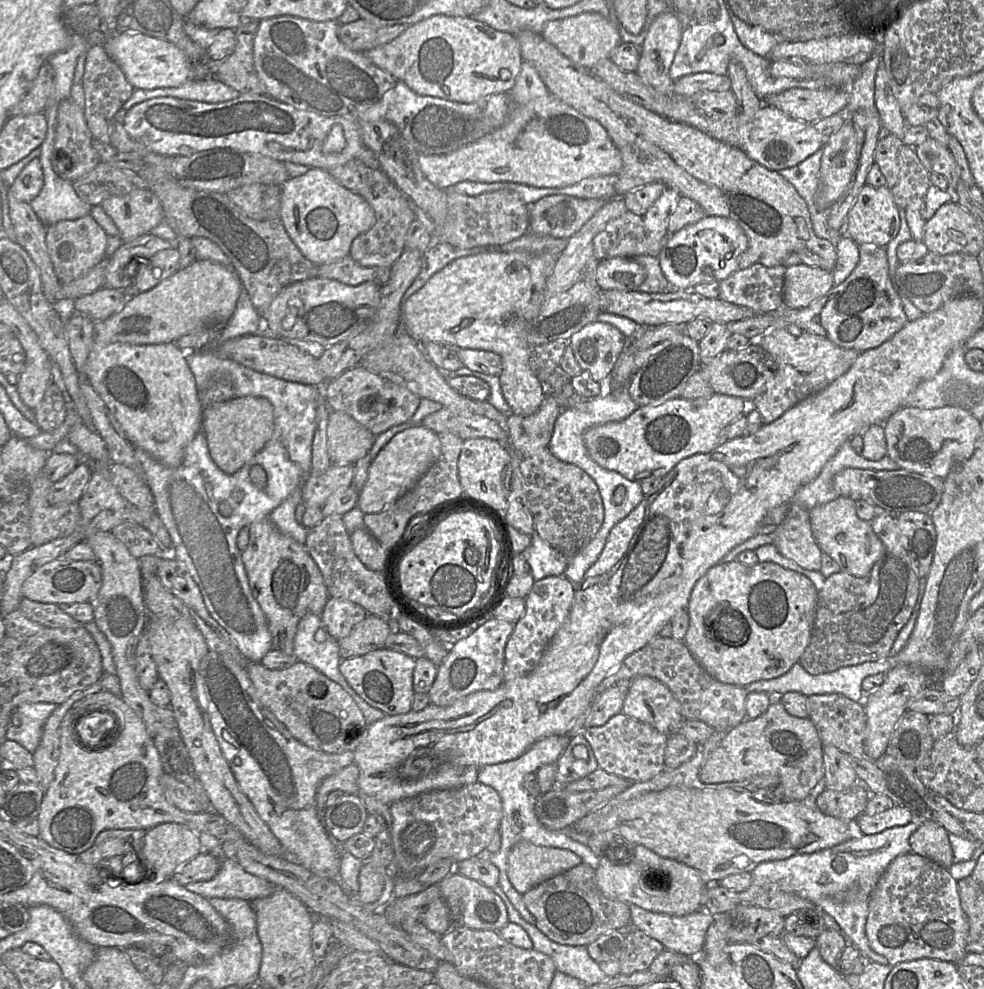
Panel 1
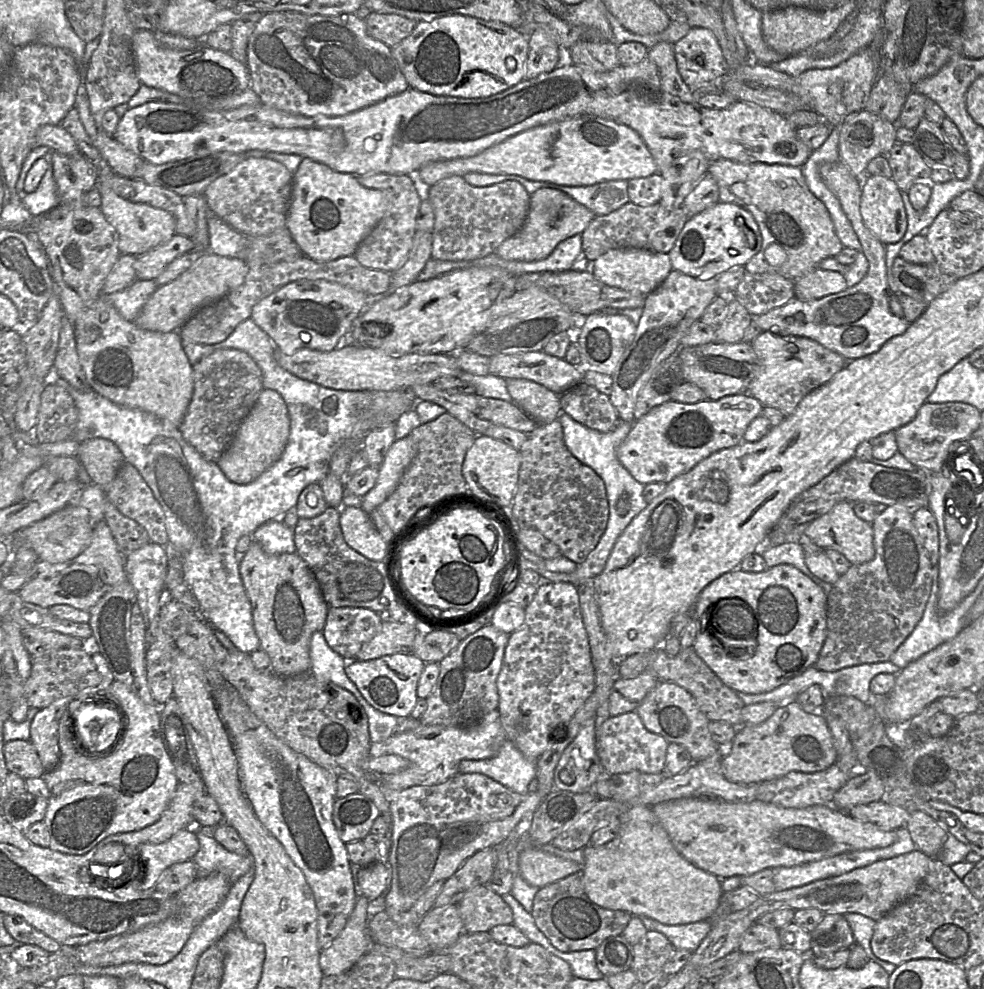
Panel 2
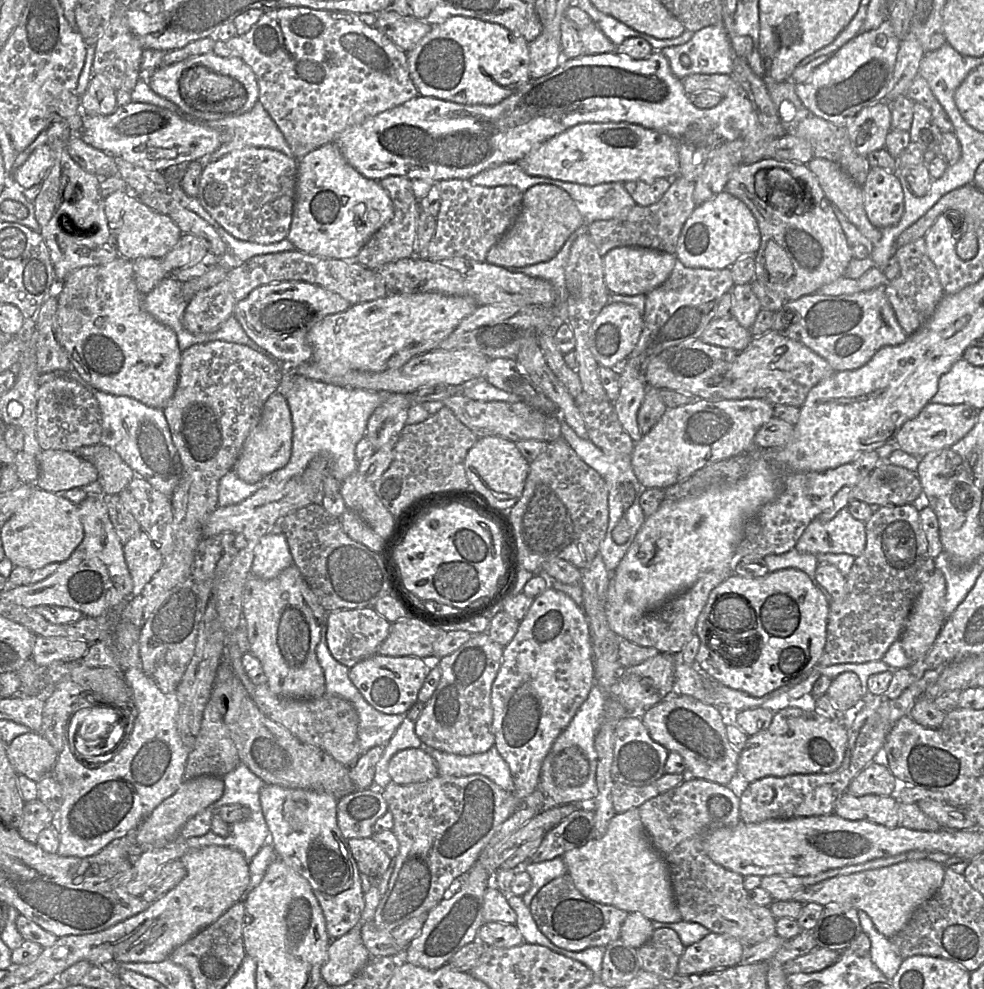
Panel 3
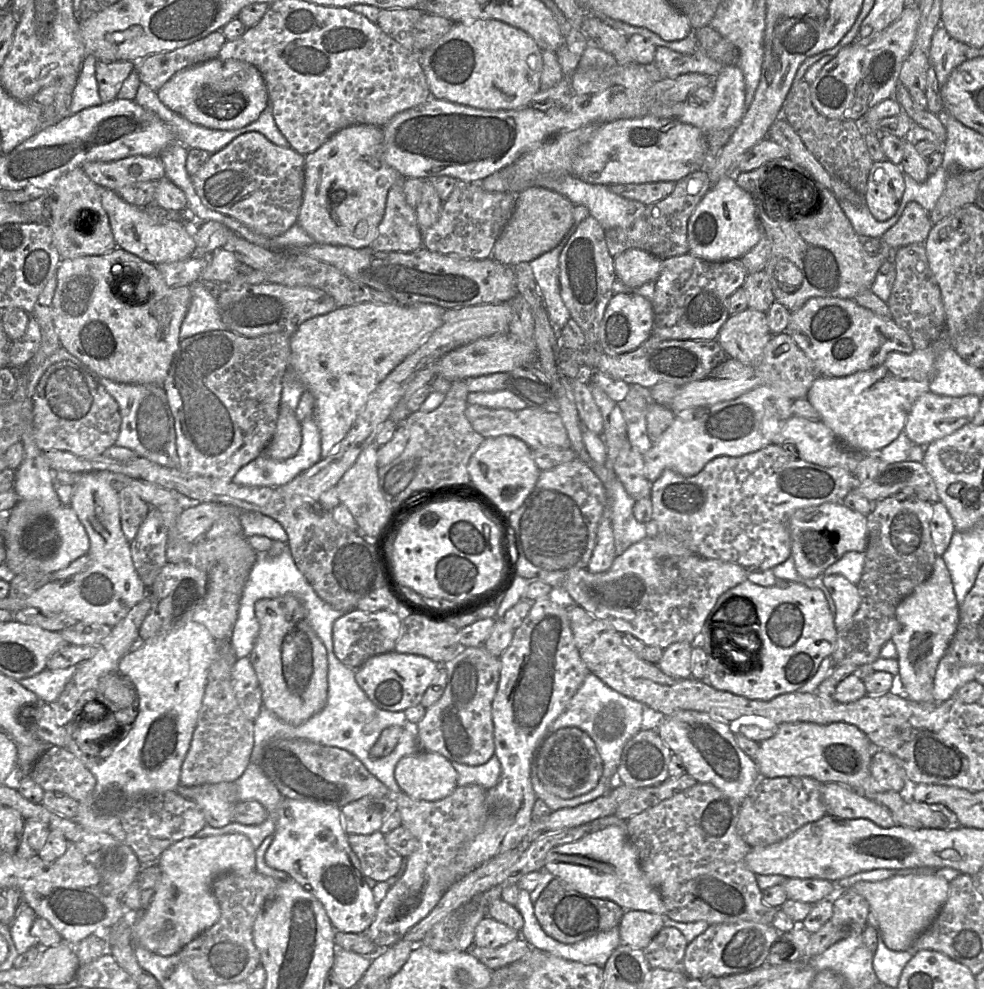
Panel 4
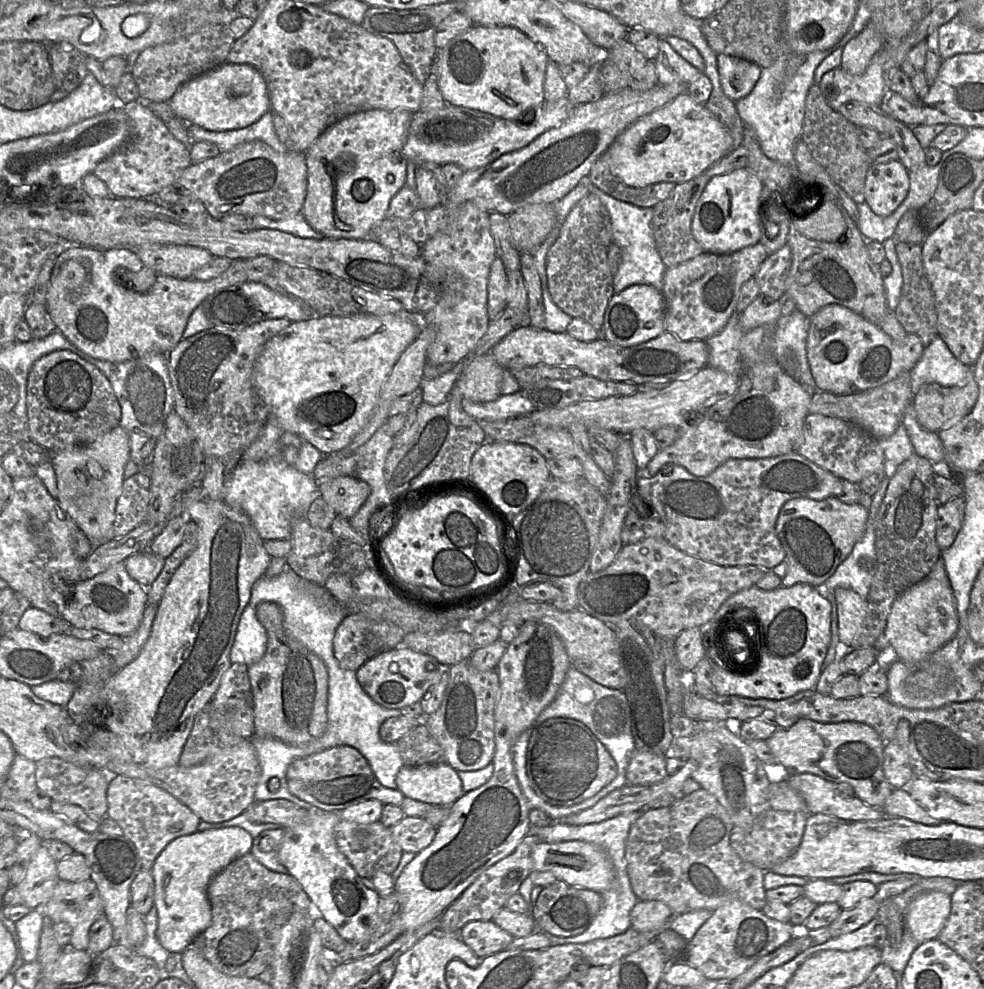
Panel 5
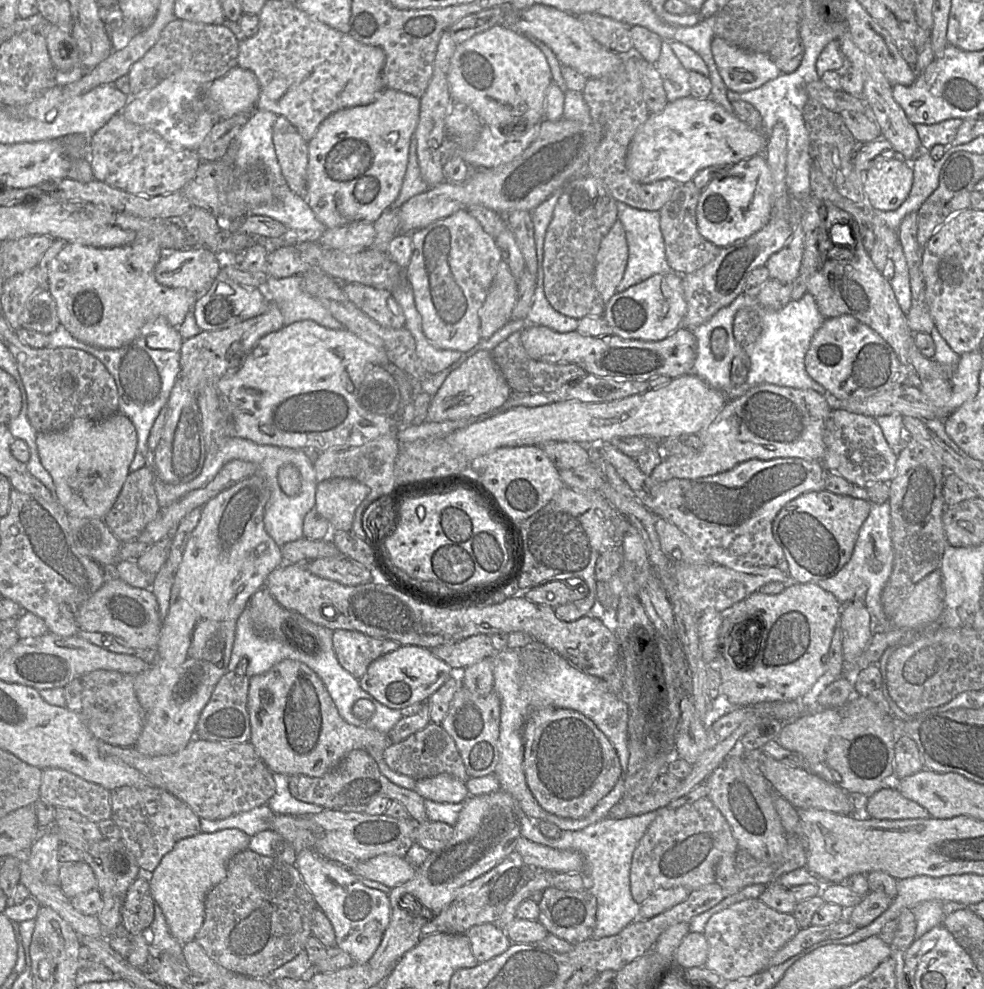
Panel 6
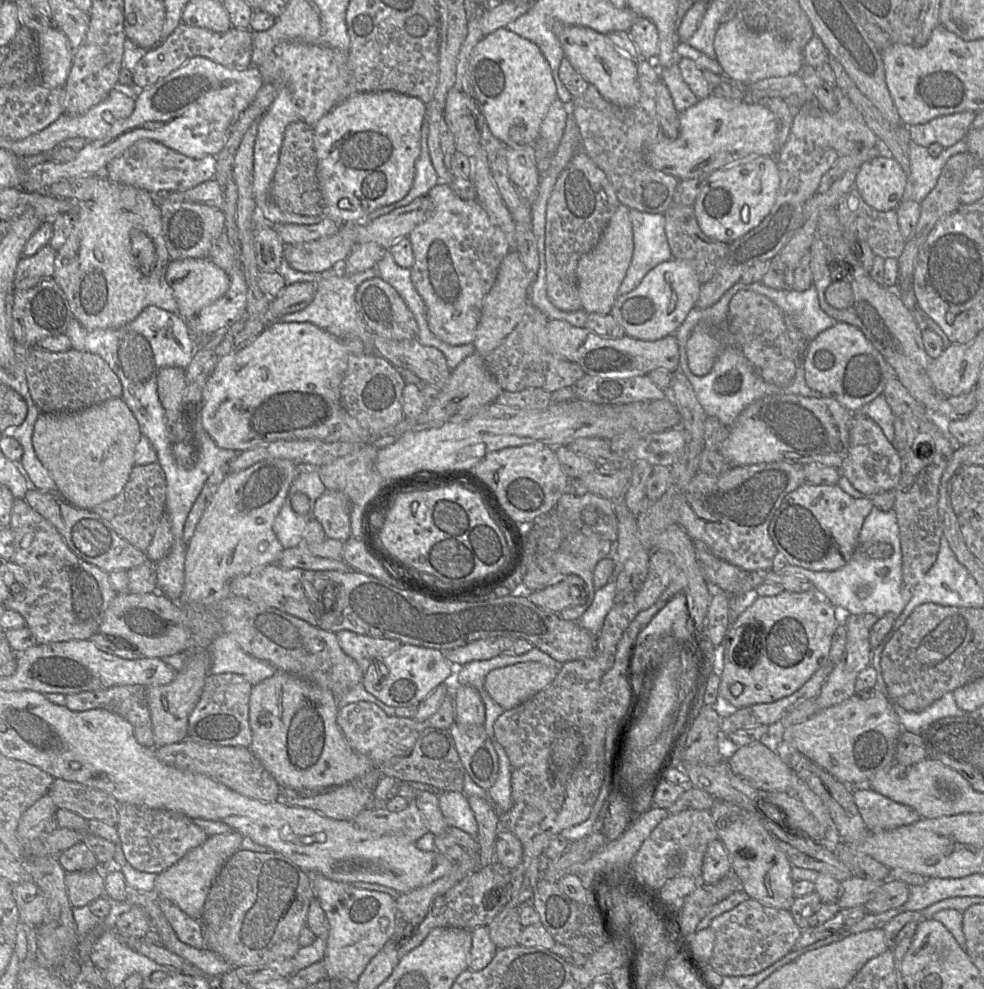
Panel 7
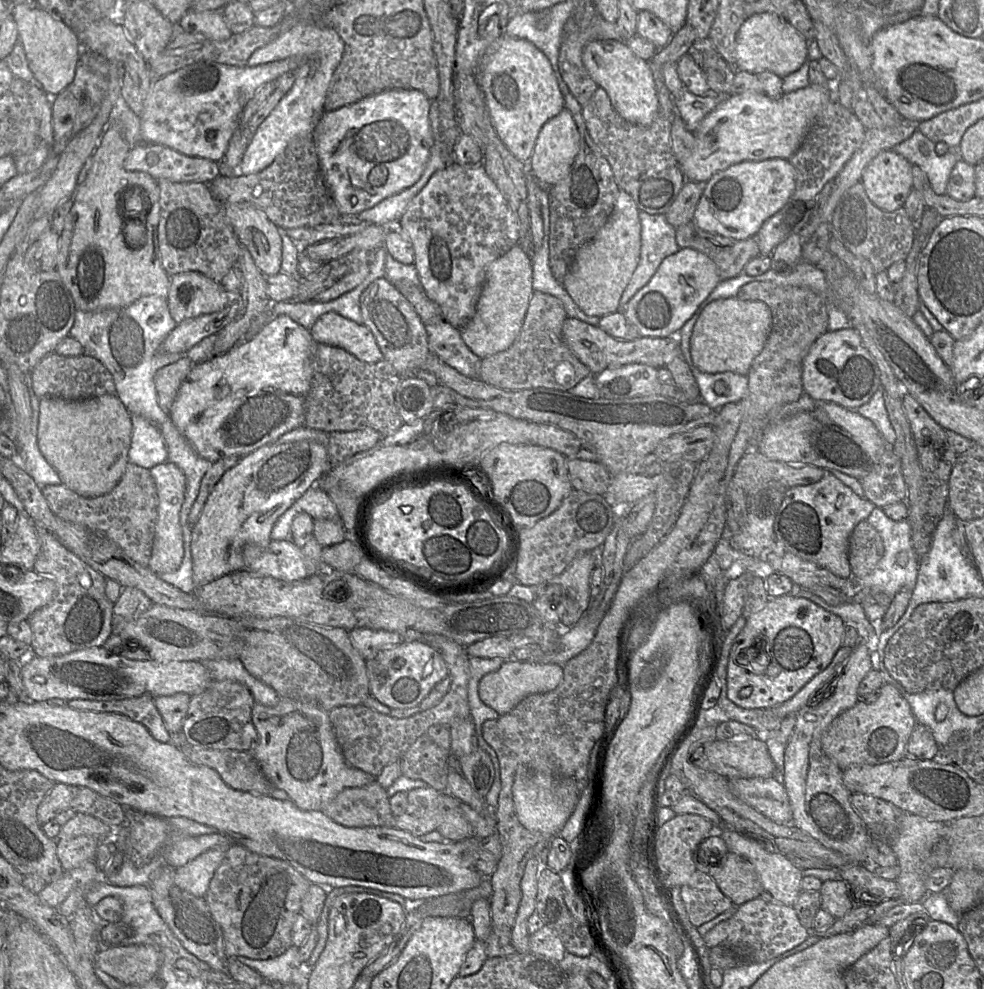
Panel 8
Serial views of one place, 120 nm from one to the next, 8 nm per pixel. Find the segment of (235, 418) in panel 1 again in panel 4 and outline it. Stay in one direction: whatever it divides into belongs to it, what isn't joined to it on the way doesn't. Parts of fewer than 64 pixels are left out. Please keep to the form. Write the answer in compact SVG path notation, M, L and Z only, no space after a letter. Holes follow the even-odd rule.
M280 407L273 437L264 453L273 460L282 461L296 455L301 445L301 427L295 412Z

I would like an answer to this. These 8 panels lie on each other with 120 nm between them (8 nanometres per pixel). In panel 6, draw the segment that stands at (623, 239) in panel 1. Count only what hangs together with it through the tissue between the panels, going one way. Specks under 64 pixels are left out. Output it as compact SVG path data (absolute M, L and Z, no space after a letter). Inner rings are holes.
M692 181L679 183L660 212L660 229L663 235L666 258L670 267L680 275L692 273L713 261L721 248L706 240L698 231L696 209L702 190Z

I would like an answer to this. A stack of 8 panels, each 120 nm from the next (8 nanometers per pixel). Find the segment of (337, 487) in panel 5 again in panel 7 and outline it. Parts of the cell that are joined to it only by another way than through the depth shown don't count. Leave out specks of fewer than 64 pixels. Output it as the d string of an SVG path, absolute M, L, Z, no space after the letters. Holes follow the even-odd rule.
M326 490L312 507L312 518L321 524L325 536L341 541L351 537L350 513L349 499L336 491Z

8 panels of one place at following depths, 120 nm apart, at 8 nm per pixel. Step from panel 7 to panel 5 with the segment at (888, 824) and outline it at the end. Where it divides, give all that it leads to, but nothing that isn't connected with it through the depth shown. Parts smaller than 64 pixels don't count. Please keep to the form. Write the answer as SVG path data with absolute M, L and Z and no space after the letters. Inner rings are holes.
M905 788L893 789L881 810L884 817L901 817L924 825L938 825L943 822L915 801Z

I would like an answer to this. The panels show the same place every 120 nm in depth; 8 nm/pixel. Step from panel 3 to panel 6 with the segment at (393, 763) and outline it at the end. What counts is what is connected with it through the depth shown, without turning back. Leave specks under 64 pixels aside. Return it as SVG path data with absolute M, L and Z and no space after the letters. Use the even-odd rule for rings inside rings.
M447 773L416 780L413 790L425 800L439 803L464 802L469 797L465 784Z

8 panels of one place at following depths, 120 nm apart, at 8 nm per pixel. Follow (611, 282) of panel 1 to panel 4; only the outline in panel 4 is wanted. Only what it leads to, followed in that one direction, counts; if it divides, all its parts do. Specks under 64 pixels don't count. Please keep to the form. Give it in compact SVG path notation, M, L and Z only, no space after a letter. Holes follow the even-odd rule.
M630 248L614 257L616 279L631 289L656 281L662 270L662 259L639 248Z

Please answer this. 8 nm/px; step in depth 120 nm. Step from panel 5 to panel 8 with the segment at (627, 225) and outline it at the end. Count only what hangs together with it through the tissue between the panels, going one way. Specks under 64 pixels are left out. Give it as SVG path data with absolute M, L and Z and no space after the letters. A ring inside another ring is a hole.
M640 211L639 219L641 223L640 260L621 296L618 310L621 310L638 290L650 281L666 257L680 249L676 241L676 228L667 221L665 214Z

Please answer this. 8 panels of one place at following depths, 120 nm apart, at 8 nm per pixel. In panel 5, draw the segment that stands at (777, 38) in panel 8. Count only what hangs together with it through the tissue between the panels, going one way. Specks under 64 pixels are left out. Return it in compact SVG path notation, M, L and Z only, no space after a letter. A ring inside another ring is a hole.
M725 54L717 55L717 66L722 90L734 102L751 93L762 70L753 62Z

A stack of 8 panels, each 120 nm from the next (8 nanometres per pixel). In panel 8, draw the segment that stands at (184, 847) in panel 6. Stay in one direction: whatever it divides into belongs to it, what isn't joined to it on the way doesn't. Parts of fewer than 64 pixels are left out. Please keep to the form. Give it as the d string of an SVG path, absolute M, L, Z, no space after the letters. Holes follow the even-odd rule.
M215 847L200 854L184 866L176 868L175 883L181 889L205 897L209 883L222 862L227 848Z

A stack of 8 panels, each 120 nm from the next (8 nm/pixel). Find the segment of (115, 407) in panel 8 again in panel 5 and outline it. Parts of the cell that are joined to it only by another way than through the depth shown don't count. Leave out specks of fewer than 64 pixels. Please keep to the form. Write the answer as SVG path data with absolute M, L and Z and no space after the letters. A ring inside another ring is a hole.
M120 425L90 444L51 453L49 461L56 474L58 490L56 500L92 545L100 545L115 538L115 508L130 457L129 435Z

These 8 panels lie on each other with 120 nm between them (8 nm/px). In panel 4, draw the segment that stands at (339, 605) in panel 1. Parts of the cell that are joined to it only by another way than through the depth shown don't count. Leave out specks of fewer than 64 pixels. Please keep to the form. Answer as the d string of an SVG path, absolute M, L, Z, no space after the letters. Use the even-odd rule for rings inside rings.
M352 609L333 623L333 652L341 663L352 669L357 669L369 658L393 651L400 634L401 621L395 613L384 610L364 612Z

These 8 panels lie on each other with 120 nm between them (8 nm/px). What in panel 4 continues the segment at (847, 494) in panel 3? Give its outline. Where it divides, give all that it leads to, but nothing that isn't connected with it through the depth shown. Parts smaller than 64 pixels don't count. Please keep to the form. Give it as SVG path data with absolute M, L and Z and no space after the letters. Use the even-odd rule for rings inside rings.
M913 445L907 461L881 463L871 482L857 484L854 489L869 501L880 501L910 487L921 500L940 502L936 485L923 464L924 452L922 446Z

